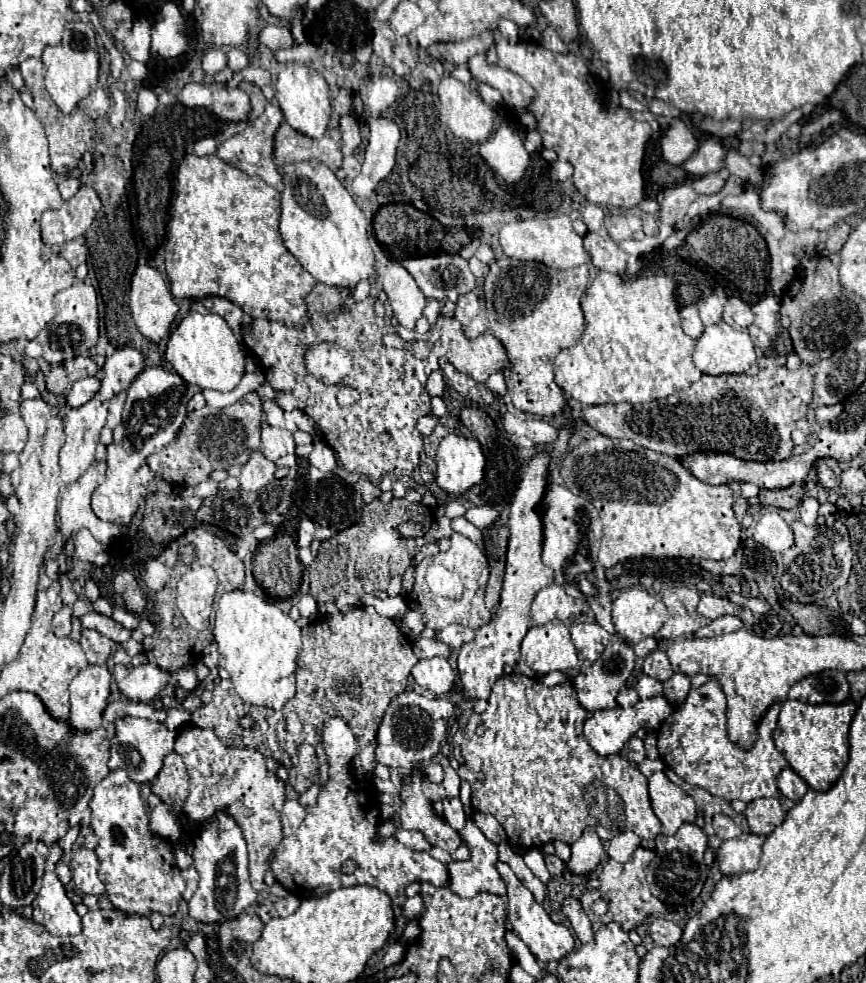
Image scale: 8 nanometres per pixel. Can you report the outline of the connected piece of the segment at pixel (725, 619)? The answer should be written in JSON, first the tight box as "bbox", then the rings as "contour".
{"bbox":[694,616,742,638],"contour":[[[722,616],[718,620],[712,620],[708,626],[700,628],[698,632],[694,632],[694,638],[712,638],[726,632],[734,632],[738,628],[742,628],[742,622],[736,616]]]}

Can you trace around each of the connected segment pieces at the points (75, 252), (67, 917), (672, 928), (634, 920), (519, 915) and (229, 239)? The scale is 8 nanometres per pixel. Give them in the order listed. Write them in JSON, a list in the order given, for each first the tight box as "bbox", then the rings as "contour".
[{"bbox":[62,240,86,268],"contour":[[[70,240],[70,242],[66,242],[64,248],[62,248],[62,254],[64,254],[64,258],[68,260],[68,264],[72,268],[80,266],[86,260],[86,244],[84,244],[84,240]]]},{"bbox":[36,844,82,936],"contour":[[[58,844],[50,846],[50,856],[46,860],[46,872],[42,878],[42,888],[36,896],[36,906],[44,914],[44,928],[54,936],[70,936],[82,930],[80,916],[74,904],[66,896],[66,888],[56,878],[56,862],[62,858],[62,848]]]},{"bbox":[650,916,682,946],"contour":[[[662,916],[650,924],[650,938],[654,940],[654,944],[672,946],[680,940],[680,936],[682,936],[682,930],[674,922],[670,922]]]},{"bbox":[582,846,668,932],"contour":[[[640,846],[640,848],[634,852],[634,856],[632,856],[630,862],[618,864],[618,862],[610,860],[610,862],[604,866],[602,874],[598,876],[598,880],[600,880],[602,886],[600,886],[600,890],[598,890],[598,894],[596,894],[594,898],[606,900],[606,902],[608,902],[608,912],[606,912],[604,916],[592,914],[592,910],[588,908],[590,902],[592,902],[592,898],[582,898],[582,902],[584,902],[584,906],[586,906],[584,912],[594,920],[594,924],[592,924],[594,930],[598,930],[602,924],[618,922],[626,932],[630,932],[630,930],[634,930],[638,924],[642,924],[644,918],[648,918],[648,916],[658,916],[658,914],[664,914],[664,912],[668,910],[660,900],[656,900],[656,898],[650,894],[650,888],[648,888],[646,878],[644,878],[644,876],[646,876],[644,870],[646,870],[646,866],[650,864],[652,858],[654,858],[654,852]]]},{"bbox":[496,861,574,962],"contour":[[[498,861],[496,868],[504,882],[506,882],[506,886],[508,886],[508,918],[512,922],[514,934],[520,940],[524,940],[528,944],[530,952],[542,962],[558,962],[560,958],[568,956],[574,948],[574,936],[569,928],[564,924],[556,924],[556,922],[550,920],[548,912],[534,900],[532,892],[516,878],[515,873],[507,864]]]},{"bbox":[164,154,316,328],"contour":[[[186,154],[174,173],[174,194],[167,223],[167,240],[164,245],[165,273],[170,280],[174,298],[222,296],[234,302],[252,318],[266,318],[282,322],[290,328],[304,328],[306,296],[316,284],[298,260],[286,250],[278,232],[280,220],[280,192],[268,186],[258,176],[248,176],[232,164],[226,164],[216,154],[192,156]]]}]

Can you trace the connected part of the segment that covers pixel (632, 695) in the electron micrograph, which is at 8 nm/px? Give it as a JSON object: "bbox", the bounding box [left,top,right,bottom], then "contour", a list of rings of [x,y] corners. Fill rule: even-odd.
{"bbox":[616,688,640,708],"contour":[[[622,688],[616,700],[618,700],[618,704],[620,704],[622,708],[628,708],[628,706],[632,706],[634,702],[638,702],[638,700],[640,700],[640,696],[636,694],[636,690],[634,690],[634,688]]]}

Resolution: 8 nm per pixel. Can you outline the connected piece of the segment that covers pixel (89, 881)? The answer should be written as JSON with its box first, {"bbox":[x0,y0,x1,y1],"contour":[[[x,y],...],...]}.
{"bbox":[70,846,104,898],"contour":[[[80,846],[72,854],[70,870],[72,870],[74,884],[82,894],[90,894],[96,898],[104,894],[104,884],[98,880],[98,858],[92,850]]]}

